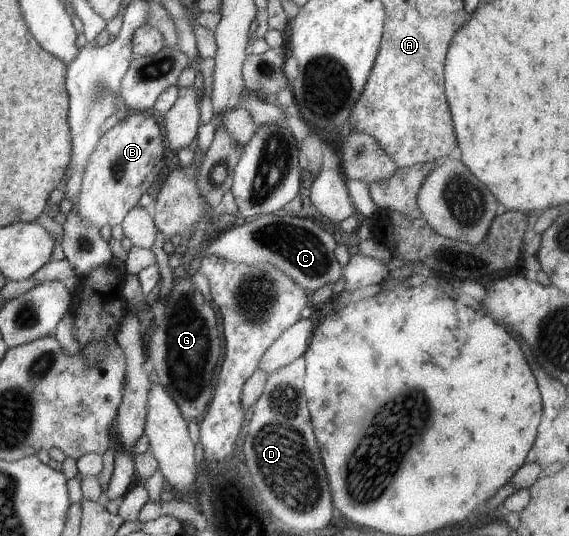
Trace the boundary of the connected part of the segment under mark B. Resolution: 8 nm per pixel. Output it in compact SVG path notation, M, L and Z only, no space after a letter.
M130 113L110 130L99 136L94 149L90 152L83 167L77 200L73 204L75 216L88 227L100 229L103 226L117 226L130 208L137 205L140 196L157 179L164 167L164 149L162 128L150 114Z

